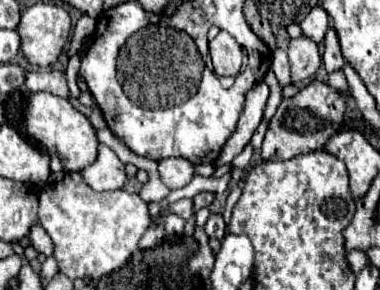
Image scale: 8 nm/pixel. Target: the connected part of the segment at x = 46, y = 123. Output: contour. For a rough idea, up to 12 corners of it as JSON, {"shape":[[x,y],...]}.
{"shape":[[32,92],[26,134],[80,172],[98,154],[96,130],[68,100]]}

